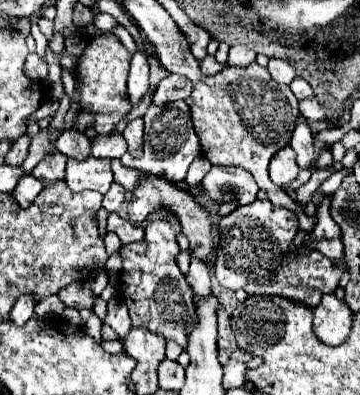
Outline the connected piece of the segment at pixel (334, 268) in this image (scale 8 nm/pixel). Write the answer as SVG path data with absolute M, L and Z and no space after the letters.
M254 201L252 205L238 207L222 217L218 225L218 253L214 261L214 275L222 287L246 289L248 295L282 295L316 307L322 295L334 293L340 277L344 275L344 259L332 261L322 253L290 255L288 247L298 233L298 219L292 211L276 207L270 201Z

